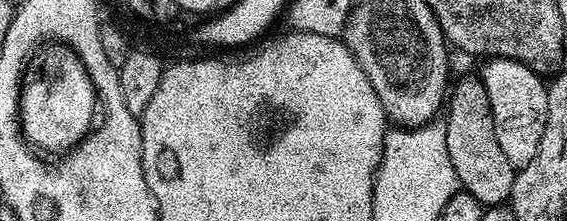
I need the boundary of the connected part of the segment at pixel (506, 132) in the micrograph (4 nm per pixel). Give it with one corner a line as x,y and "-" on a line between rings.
488,58
485,61
482,85
486,96
490,98
490,112
494,116
494,136
498,136
498,145
506,160
517,168
530,164
538,152
538,144
542,140
542,132
546,128
546,108
550,104
550,90
545,79
535,74
529,66
515,62
509,58

